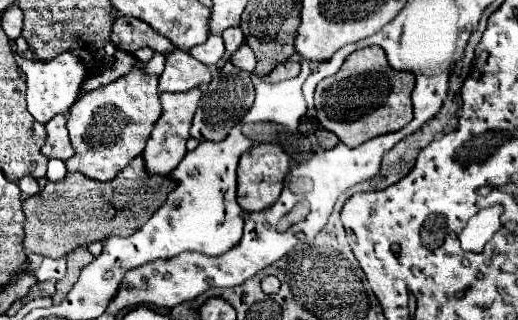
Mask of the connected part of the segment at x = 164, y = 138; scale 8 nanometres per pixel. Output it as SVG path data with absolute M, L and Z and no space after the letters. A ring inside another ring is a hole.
M194 88L188 90L184 94L160 94L160 102L162 102L162 116L158 118L146 148L142 152L144 158L144 166L148 174L158 174L158 176L170 176L172 170L180 164L180 160L186 154L186 142L190 138L190 126L192 126L192 118L194 112L198 108L198 100L202 98L202 90Z

